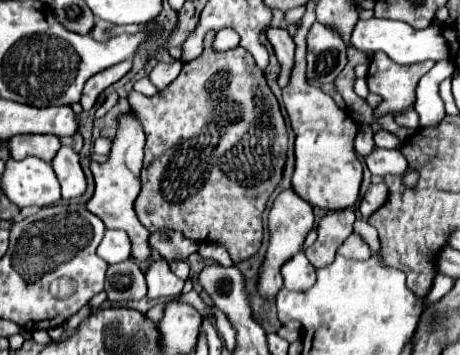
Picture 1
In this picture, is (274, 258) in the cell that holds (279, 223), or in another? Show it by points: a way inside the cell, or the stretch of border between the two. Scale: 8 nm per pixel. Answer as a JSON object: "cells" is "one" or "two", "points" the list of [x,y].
{"cells":"one","points":[[282,241]]}

